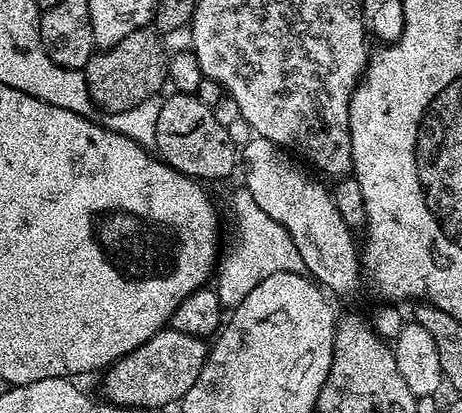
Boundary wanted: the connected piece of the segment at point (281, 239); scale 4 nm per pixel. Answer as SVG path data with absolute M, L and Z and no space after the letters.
M245 186L239 187L233 198L233 214L235 216L235 238L226 256L220 261L215 289L224 307L234 308L239 306L245 296L253 292L262 280L277 272L293 272L300 274L305 272L304 261L293 244L289 232L283 225L278 224L271 216L266 215L257 205L257 200Z

